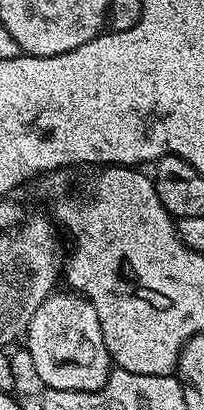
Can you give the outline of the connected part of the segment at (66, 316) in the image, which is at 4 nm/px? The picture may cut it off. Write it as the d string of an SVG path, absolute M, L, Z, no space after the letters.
M55 291L50 294L24 334L24 346L36 363L47 389L60 391L96 391L102 389L109 375L112 362L110 352L104 343L104 331L100 331L100 319L96 319L96 307L87 297L73 291Z

